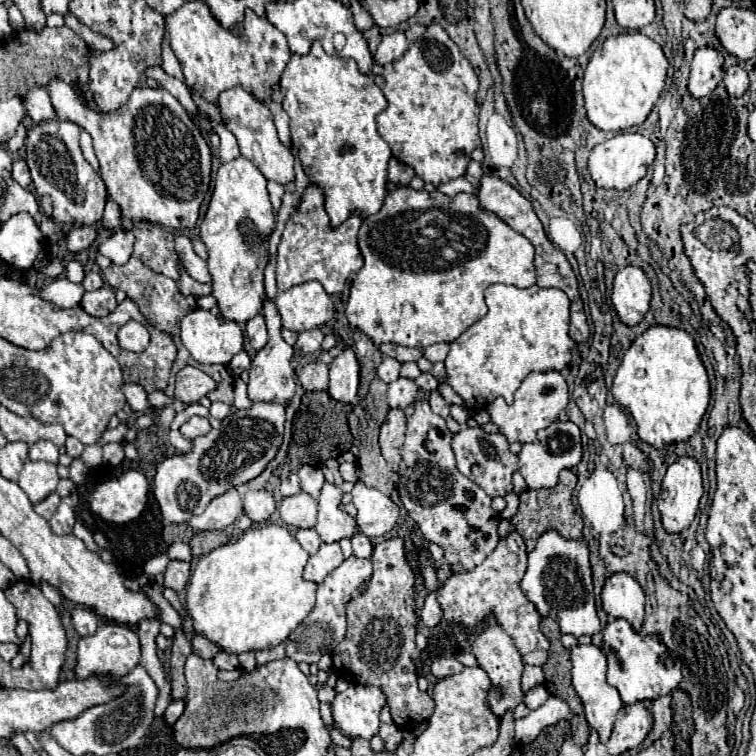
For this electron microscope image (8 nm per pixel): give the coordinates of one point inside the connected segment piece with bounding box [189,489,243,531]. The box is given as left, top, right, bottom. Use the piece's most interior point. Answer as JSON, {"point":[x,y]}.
{"point":[224,509]}

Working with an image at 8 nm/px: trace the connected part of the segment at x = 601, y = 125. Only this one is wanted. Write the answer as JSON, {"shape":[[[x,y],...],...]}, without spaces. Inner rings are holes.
{"shape":[[[639,31],[605,39],[587,63],[583,79],[589,121],[603,131],[623,131],[641,125],[657,103],[667,77],[667,57],[659,43]]]}

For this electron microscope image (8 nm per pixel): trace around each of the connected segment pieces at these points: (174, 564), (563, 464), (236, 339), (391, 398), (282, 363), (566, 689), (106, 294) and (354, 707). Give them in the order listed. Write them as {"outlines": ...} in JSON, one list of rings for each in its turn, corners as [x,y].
{"outlines":[[[[171,561],[167,571],[165,571],[165,587],[181,593],[189,581],[189,563],[185,561]]],[[[553,421],[549,427],[537,433],[535,443],[525,443],[519,453],[519,471],[529,489],[551,489],[559,481],[561,469],[573,469],[583,457],[581,431],[573,421]]],[[[195,309],[195,311],[191,311],[183,317],[183,321],[181,321],[181,341],[189,349],[193,359],[199,361],[199,363],[205,363],[205,365],[207,363],[229,365],[231,357],[237,355],[239,351],[243,351],[243,331],[241,331],[241,327],[231,319],[223,319],[223,317],[213,315],[207,309]]],[[[399,377],[397,381],[389,383],[389,391],[387,391],[387,403],[389,407],[399,407],[405,409],[407,405],[411,405],[417,399],[419,387],[413,379],[407,377]]],[[[263,299],[263,315],[267,321],[267,329],[269,329],[269,343],[257,351],[257,355],[253,357],[251,363],[251,371],[249,371],[249,399],[251,401],[271,401],[271,403],[283,403],[287,405],[289,399],[295,393],[295,371],[291,365],[291,357],[293,357],[293,347],[287,345],[281,337],[281,317],[279,311],[275,307],[273,299]]],[[[543,619],[541,621],[541,631],[545,633],[545,637],[551,641],[551,649],[549,649],[549,659],[543,665],[545,671],[545,687],[549,689],[551,695],[563,699],[571,711],[583,713],[583,703],[579,699],[579,695],[575,693],[573,685],[571,685],[571,655],[569,651],[561,645],[561,631],[559,625],[553,619]]],[[[103,285],[103,289],[85,293],[81,299],[81,307],[93,317],[103,317],[103,315],[111,313],[117,307],[115,289],[109,285]]],[[[349,685],[331,703],[333,719],[341,733],[379,733],[379,713],[385,701],[381,687]]]]}

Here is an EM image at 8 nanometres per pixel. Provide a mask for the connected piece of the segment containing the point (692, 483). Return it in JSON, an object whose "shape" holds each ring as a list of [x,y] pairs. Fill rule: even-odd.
{"shape":[[[679,457],[669,465],[657,501],[663,527],[669,533],[681,533],[687,529],[695,519],[701,495],[703,481],[699,461],[695,457]]]}

